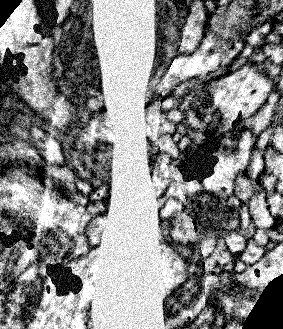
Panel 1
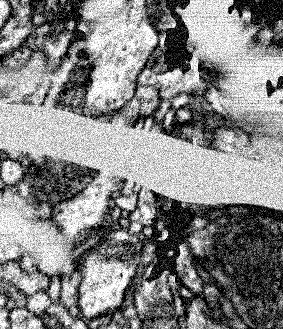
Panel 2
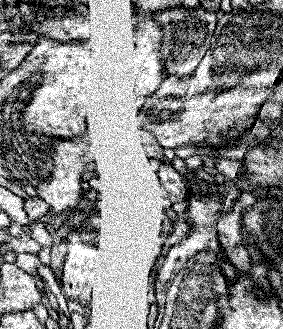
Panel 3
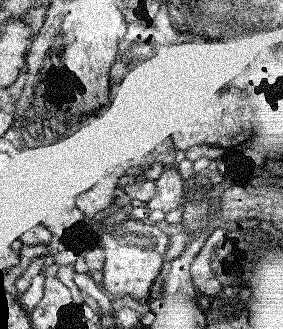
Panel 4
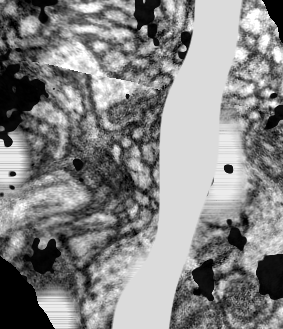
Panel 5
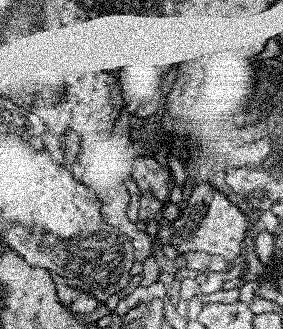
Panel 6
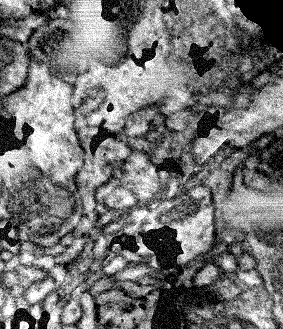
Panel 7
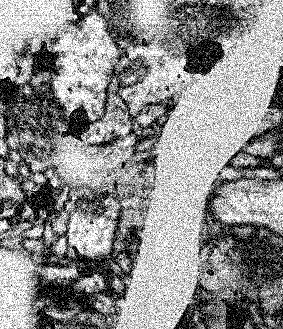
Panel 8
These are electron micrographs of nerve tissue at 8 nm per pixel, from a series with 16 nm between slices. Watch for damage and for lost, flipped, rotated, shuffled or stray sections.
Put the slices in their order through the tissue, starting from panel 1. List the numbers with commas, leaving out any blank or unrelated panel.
1, 2, 3, 4, 5, 6, 7, 8

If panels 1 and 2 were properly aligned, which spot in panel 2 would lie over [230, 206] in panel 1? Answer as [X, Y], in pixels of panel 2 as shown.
[42, 202]

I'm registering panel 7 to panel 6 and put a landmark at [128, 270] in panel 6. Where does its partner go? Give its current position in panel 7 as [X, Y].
[58, 235]

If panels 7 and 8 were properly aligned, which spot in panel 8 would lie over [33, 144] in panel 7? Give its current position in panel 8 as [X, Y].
[62, 72]

